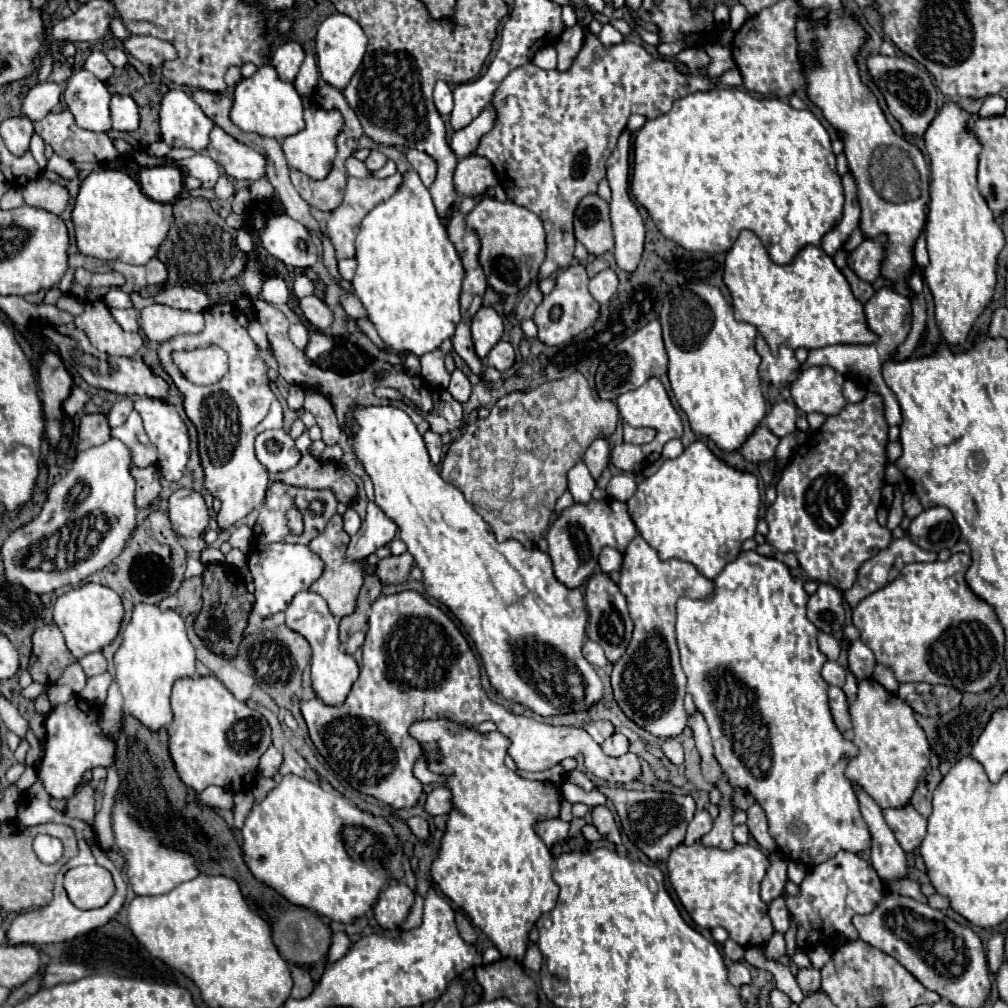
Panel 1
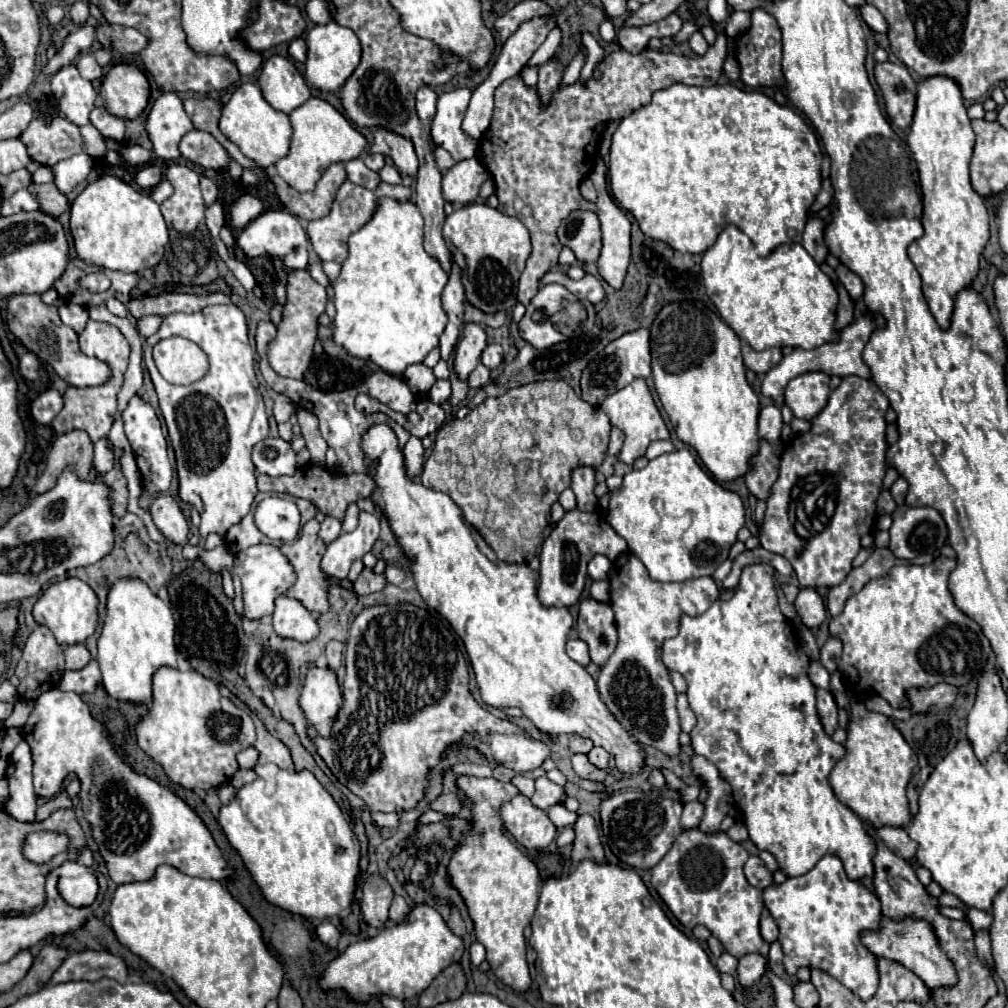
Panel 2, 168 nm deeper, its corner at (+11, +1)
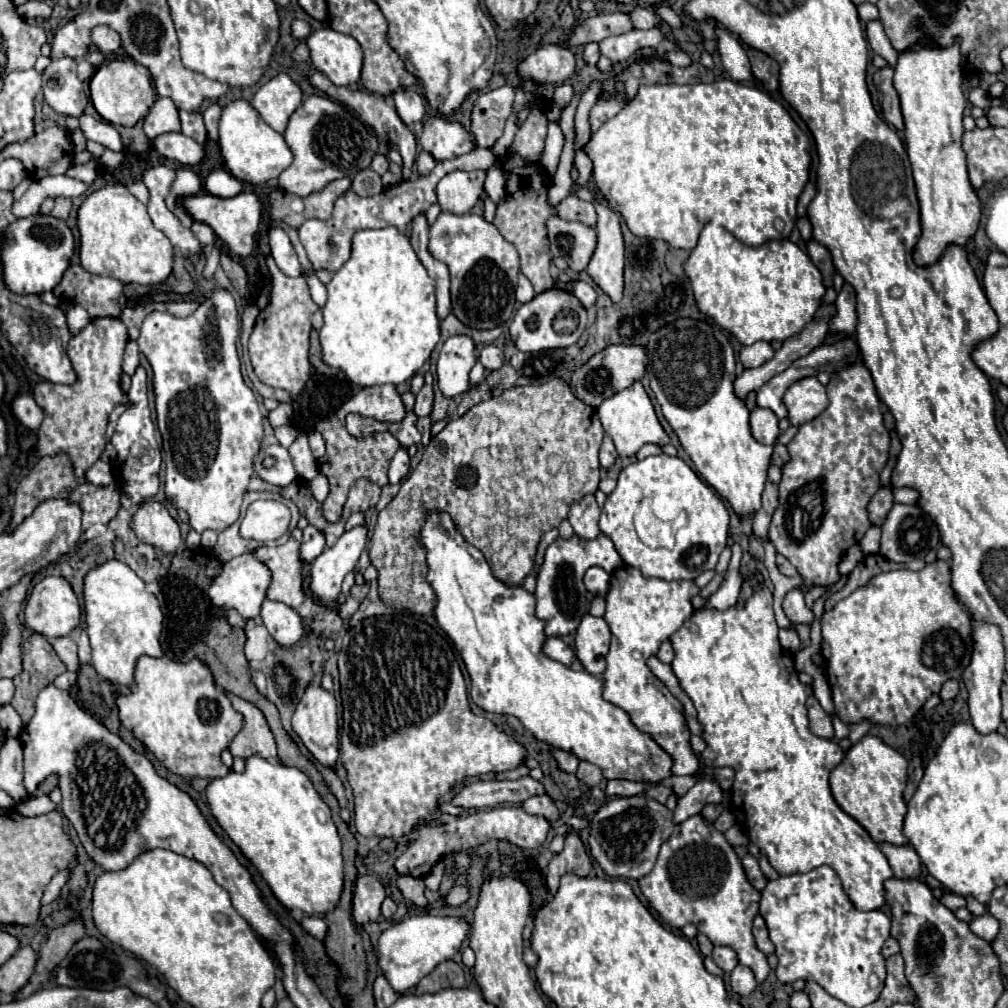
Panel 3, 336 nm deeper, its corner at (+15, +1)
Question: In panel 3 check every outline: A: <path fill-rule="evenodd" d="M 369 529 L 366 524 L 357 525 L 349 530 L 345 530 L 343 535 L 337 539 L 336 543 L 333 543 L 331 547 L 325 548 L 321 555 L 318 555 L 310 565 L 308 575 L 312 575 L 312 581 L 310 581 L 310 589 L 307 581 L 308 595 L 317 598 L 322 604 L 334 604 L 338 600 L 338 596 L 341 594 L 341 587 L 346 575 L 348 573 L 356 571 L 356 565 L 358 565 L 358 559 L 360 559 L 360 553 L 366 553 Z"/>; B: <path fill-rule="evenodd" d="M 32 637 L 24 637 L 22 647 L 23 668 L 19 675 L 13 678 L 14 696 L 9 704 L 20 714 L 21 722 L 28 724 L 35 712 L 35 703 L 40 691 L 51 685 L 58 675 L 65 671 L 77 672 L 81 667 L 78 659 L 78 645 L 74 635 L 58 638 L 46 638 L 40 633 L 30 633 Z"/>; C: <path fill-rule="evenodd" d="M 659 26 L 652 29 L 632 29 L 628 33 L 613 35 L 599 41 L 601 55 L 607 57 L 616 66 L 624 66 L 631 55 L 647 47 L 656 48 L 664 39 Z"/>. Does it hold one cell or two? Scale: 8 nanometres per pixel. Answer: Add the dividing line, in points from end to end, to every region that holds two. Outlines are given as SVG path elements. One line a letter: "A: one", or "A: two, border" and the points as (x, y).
A: one
B: two, border (49, 638), (48, 641), (51, 647), (67, 670)
C: one

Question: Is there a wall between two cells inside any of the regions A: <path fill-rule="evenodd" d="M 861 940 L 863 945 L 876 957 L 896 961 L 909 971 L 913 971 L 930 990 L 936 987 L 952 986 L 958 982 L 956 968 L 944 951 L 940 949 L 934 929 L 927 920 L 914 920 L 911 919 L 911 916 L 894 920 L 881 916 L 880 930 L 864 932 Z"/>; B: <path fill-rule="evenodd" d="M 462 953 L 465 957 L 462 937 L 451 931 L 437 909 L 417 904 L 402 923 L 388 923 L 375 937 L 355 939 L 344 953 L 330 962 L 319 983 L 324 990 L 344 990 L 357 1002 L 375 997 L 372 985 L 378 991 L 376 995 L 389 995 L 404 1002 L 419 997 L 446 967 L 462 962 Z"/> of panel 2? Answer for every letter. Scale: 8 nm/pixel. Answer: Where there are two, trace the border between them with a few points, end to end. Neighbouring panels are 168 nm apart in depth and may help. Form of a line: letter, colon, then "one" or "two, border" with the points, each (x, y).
A: one
B: one

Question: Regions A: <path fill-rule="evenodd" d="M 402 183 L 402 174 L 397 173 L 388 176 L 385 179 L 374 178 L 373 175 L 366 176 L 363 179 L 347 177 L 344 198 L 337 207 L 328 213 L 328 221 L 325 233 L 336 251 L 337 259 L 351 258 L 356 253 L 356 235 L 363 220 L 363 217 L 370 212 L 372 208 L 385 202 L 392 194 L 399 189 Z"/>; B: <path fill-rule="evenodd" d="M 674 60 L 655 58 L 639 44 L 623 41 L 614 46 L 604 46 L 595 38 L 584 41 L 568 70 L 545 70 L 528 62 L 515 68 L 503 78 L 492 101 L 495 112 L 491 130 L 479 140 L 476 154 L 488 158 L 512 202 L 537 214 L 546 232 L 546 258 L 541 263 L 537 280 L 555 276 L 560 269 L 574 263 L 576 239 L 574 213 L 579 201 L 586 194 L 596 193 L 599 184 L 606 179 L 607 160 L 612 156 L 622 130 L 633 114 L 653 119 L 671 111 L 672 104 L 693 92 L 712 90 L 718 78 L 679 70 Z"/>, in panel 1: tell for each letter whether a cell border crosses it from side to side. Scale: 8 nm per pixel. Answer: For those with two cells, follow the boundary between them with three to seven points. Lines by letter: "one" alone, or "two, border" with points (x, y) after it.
A: one
B: one

